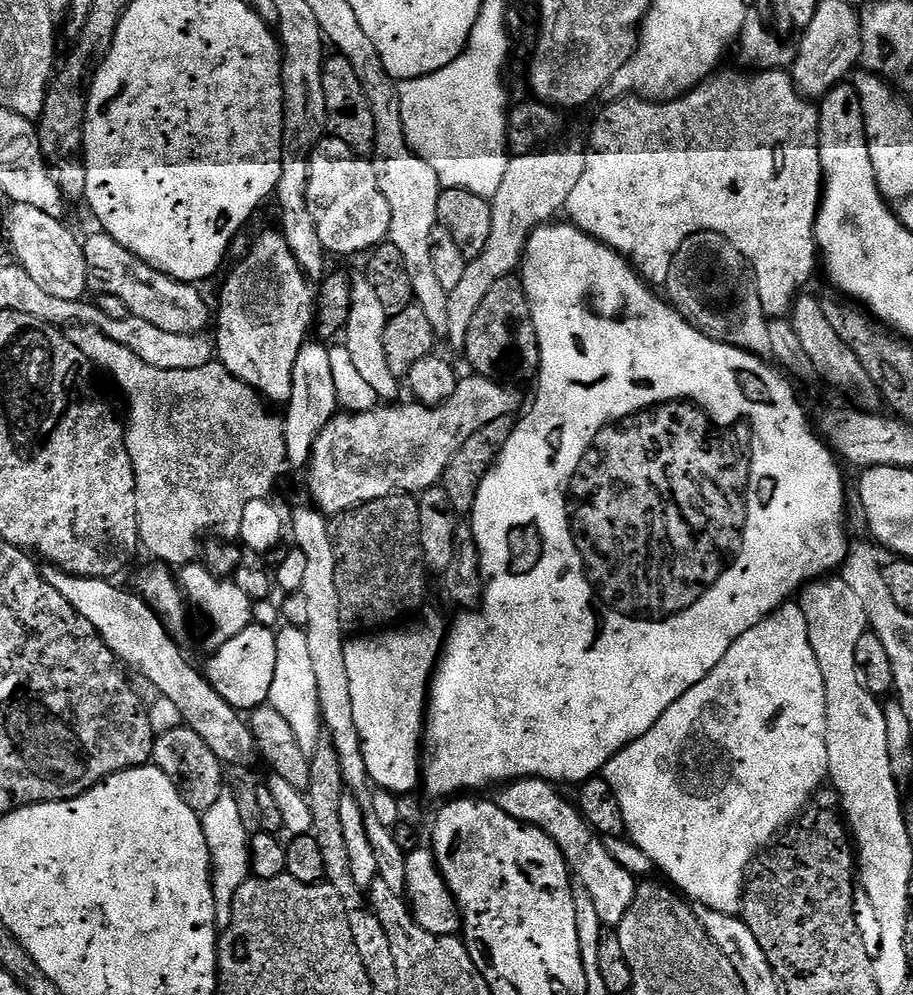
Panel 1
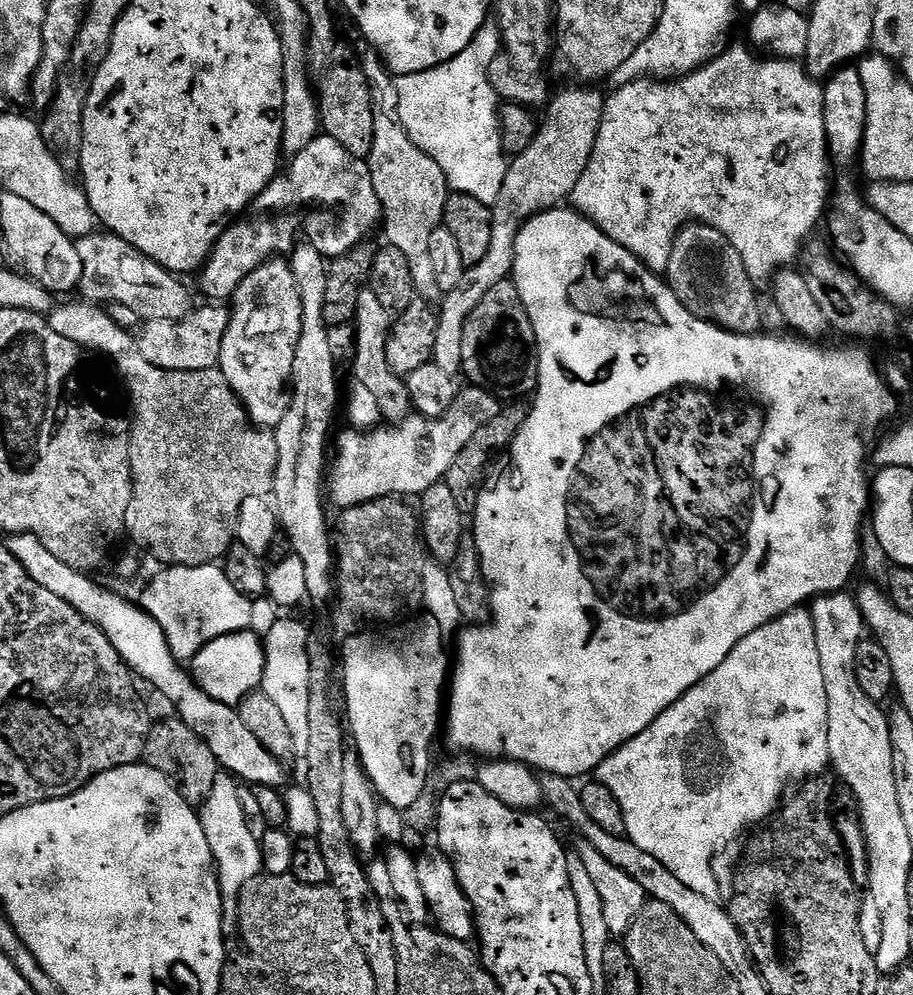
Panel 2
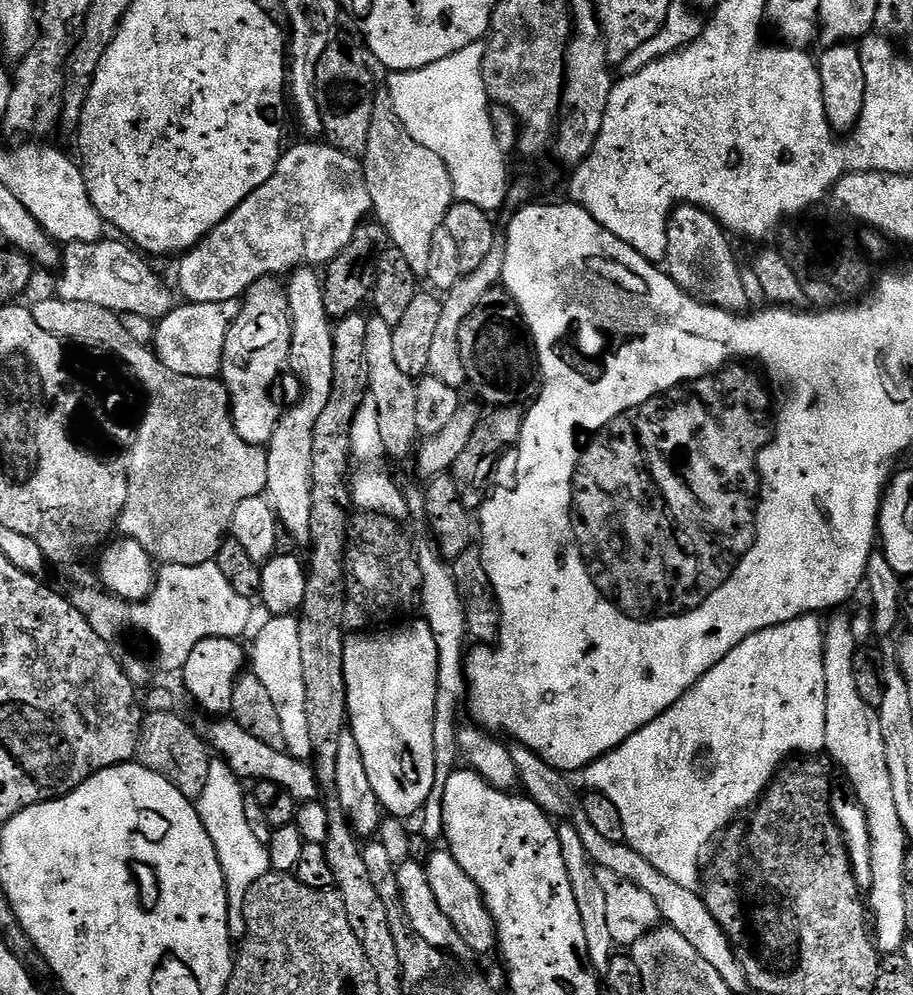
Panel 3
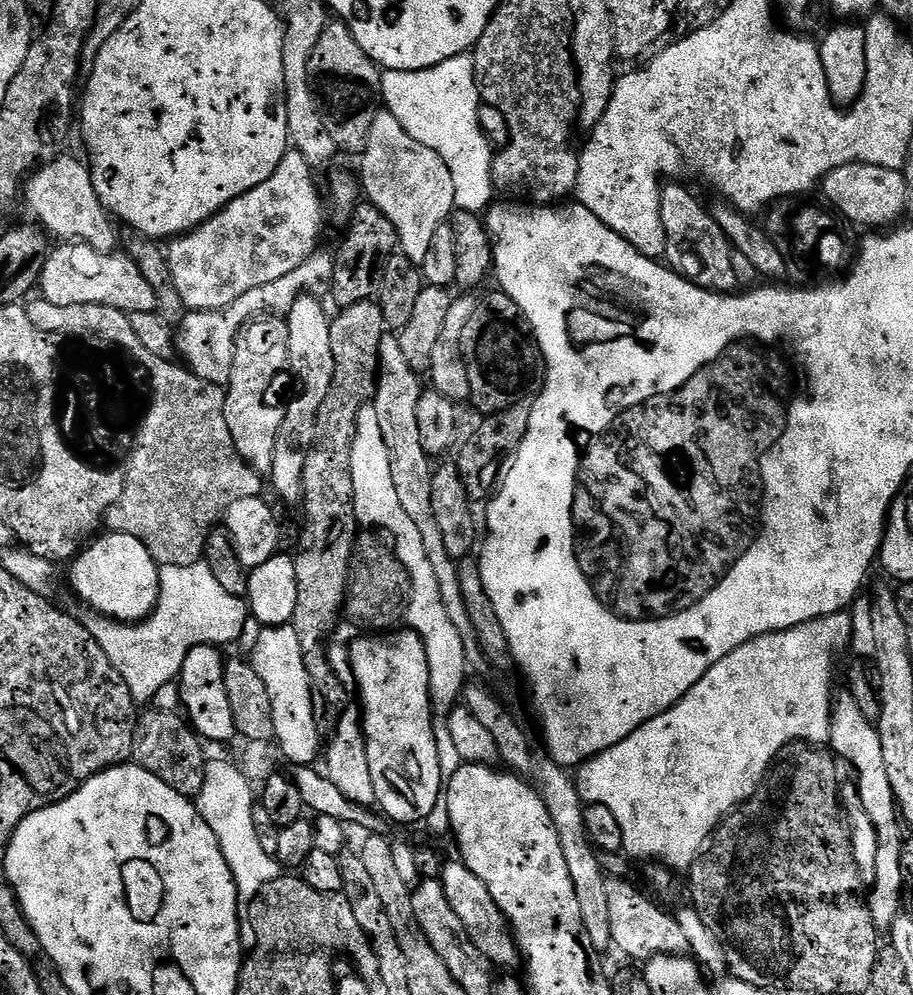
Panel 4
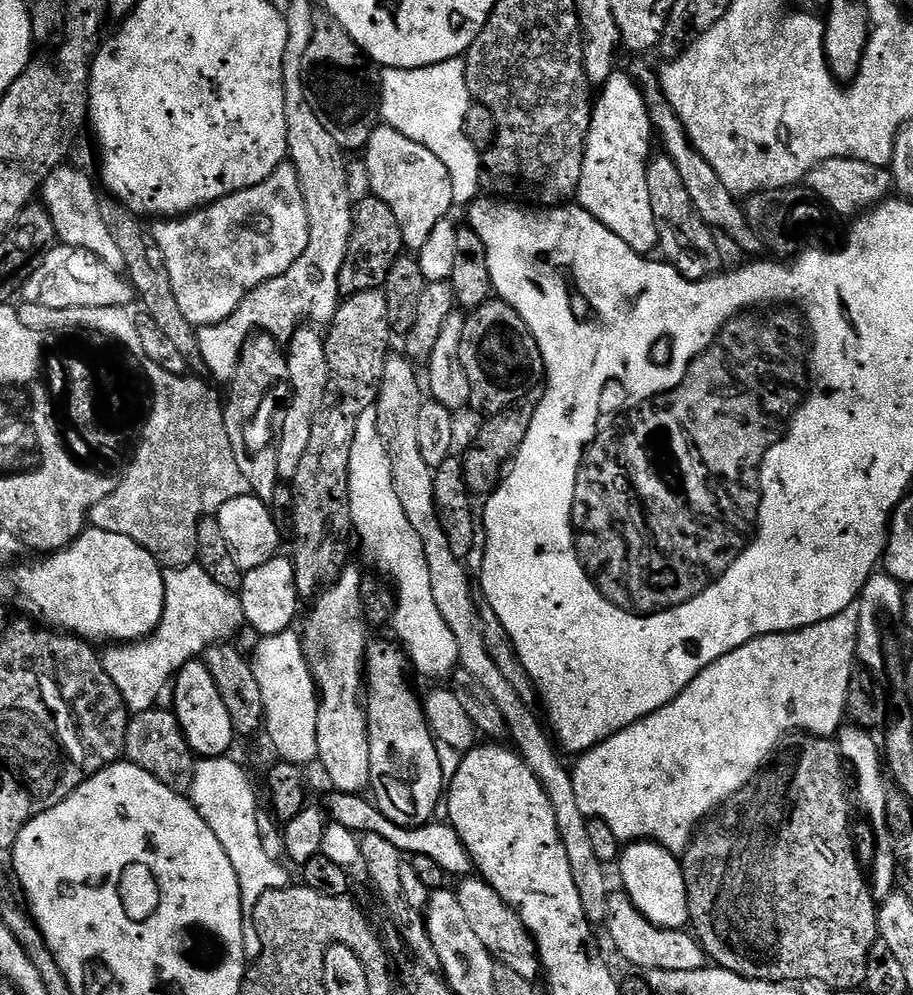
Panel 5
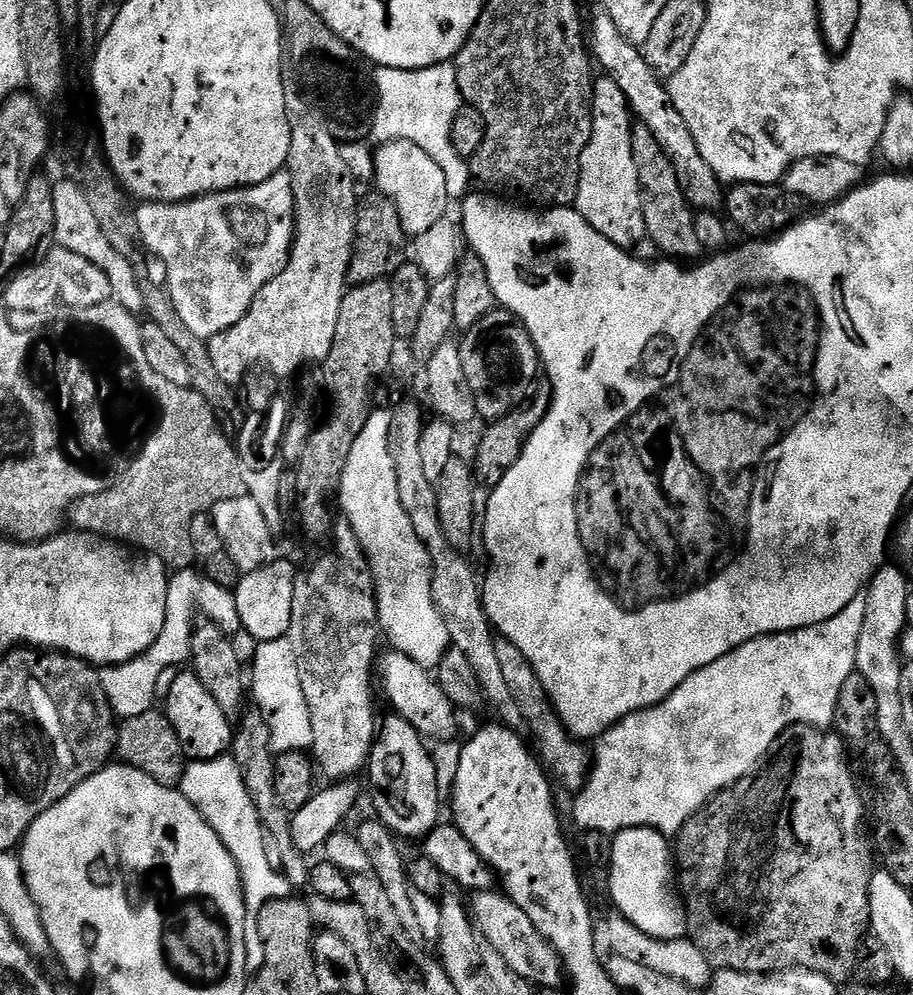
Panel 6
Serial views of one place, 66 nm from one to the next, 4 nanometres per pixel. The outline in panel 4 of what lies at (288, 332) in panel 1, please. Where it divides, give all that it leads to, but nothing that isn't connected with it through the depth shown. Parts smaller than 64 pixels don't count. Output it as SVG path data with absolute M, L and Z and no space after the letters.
M261 314L248 321L240 329L236 336L236 349L234 350L234 362L230 370L230 378L224 394L224 413L226 414L226 426L230 426L230 438L234 438L236 449L242 454L257 472L264 474L271 469L274 458L274 442L280 429L280 423L284 417L283 411L278 407L267 408L264 405L264 395L272 384L272 379L288 368L288 321L276 314Z

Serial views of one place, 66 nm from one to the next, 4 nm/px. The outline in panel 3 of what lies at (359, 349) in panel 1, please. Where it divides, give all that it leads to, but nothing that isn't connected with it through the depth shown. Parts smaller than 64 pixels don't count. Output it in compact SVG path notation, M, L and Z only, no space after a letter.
M373 315L366 326L366 366L368 367L368 392L378 406L378 430L382 434L382 446L393 461L413 455L418 444L418 413L416 380L402 374L394 358L393 328L382 318Z

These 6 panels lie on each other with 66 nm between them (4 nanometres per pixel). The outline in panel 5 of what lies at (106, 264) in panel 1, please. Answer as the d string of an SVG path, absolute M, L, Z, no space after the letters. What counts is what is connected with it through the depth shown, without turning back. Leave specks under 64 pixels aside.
M57 243L40 259L40 265L34 270L34 274L30 274L30 278L25 280L22 289L23 303L41 304L50 310L70 310L78 306L118 306L122 308L131 305L131 300L136 299L137 294L135 288L132 287L132 281L114 271L110 266L106 266L102 258L81 248L61 243Z

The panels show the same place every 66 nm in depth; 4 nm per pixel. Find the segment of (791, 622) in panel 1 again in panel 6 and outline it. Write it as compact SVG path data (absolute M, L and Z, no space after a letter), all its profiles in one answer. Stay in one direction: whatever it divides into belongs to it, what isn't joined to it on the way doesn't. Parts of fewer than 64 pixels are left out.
M861 594L854 598L854 602L850 602L850 606L846 606L846 610L838 610L838 614L826 622L799 628L793 632L773 632L770 636L759 636L757 640L751 640L730 650L730 654L718 658L718 662L710 662L710 666L702 666L702 670L690 674L690 678L686 678L686 682L682 682L682 686L678 686L678 690L674 690L674 694L667 696L661 704L656 704L652 708L643 708L619 720L595 741L592 771L589 772L584 787L574 796L576 805L572 808L572 814L576 818L577 826L584 832L600 831L607 834L621 832L623 828L653 828L663 836L675 837L686 821L698 809L704 807L713 796L717 796L731 784L741 783L771 753L774 738L778 738L782 730L786 730L792 724L813 724L815 728L828 728L836 718L838 694L842 694L842 685L846 682L846 678L850 678L850 674L856 671L855 654L858 651L858 638L865 615L866 596Z

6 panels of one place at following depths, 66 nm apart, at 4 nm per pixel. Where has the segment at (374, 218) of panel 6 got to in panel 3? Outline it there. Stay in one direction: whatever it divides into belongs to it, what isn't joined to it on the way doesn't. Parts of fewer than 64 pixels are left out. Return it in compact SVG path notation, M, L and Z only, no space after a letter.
M367 220L360 224L350 242L326 266L323 277L323 301L326 312L333 321L348 317L351 313L359 311L364 302L367 303L376 285L377 264L389 246L390 241L385 228L379 221Z

